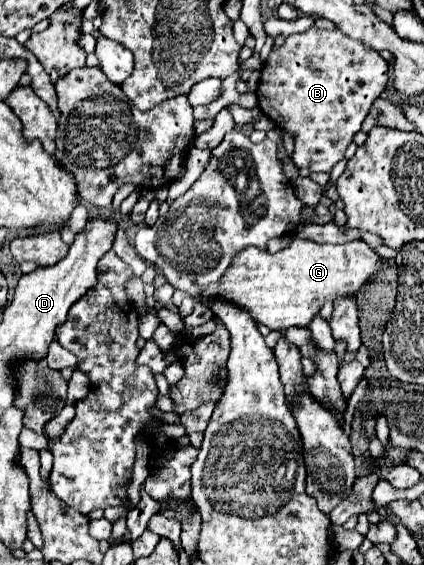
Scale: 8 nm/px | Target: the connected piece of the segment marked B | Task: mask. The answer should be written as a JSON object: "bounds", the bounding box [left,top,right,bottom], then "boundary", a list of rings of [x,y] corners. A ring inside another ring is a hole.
{"bounds":[257,28,389,172],"boundary":[[[309,28],[301,34],[287,36],[281,48],[269,52],[267,60],[263,62],[261,80],[257,88],[259,108],[279,128],[283,128],[295,138],[293,162],[299,168],[309,168],[311,172],[331,172],[331,168],[339,160],[343,160],[343,154],[351,144],[353,136],[361,130],[361,124],[369,114],[371,104],[385,90],[387,70],[389,64],[379,56],[377,50],[345,36],[341,30]]]}

